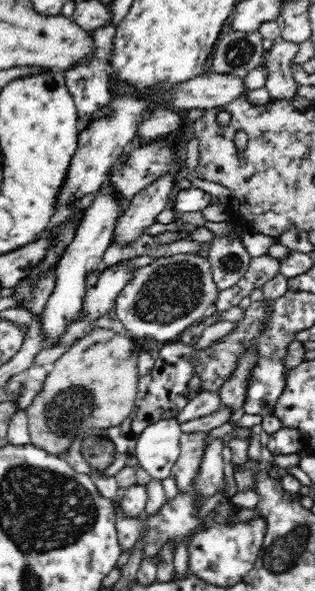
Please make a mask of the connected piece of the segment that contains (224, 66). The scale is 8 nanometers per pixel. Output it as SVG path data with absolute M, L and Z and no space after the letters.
M235 31L218 39L211 71L244 78L248 71L262 64L263 36L258 31Z

